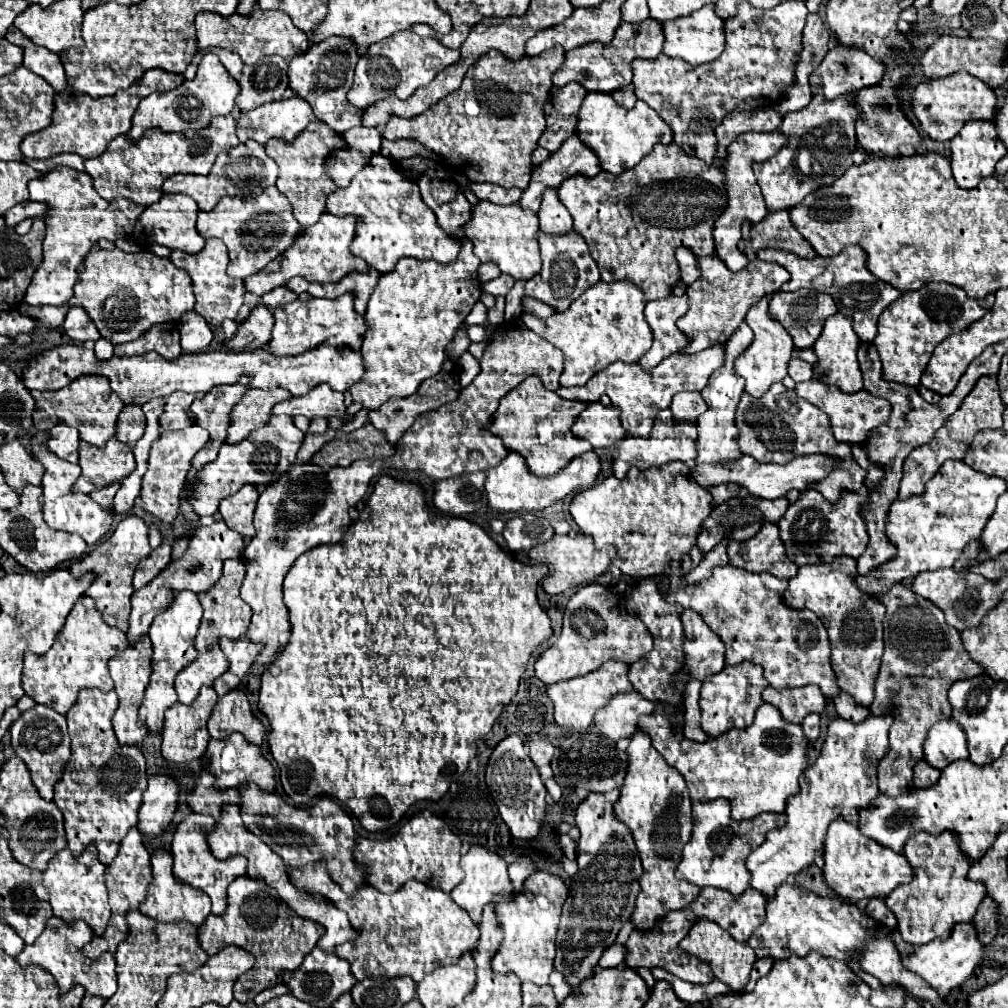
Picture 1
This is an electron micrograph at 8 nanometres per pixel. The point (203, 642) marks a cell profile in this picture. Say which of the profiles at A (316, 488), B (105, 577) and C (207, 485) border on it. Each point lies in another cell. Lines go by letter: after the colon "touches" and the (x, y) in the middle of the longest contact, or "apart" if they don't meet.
A: touches (242, 598)
B: apart
C: apart

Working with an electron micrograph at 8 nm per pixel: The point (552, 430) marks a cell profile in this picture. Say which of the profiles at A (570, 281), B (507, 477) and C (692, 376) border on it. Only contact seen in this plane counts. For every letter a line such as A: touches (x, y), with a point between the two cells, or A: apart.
A: apart
B: touches (549, 474)
C: touches (569, 399)

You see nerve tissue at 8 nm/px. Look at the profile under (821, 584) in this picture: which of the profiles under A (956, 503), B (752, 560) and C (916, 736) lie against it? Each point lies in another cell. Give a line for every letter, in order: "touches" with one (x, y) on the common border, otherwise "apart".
A: touches (860, 588)
B: touches (795, 574)
C: touches (883, 647)

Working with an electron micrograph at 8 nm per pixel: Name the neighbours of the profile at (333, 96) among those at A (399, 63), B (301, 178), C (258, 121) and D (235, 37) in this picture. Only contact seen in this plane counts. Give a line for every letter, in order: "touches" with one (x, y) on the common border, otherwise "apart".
A: touches (350, 87)
B: touches (330, 127)
C: touches (310, 106)
D: touches (301, 54)

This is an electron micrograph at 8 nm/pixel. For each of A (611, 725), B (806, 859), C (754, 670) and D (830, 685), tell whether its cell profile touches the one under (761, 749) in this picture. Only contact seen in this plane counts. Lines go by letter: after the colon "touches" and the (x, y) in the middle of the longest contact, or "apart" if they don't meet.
A: touches (641, 716)
B: touches (798, 786)
C: touches (736, 727)
D: apart

